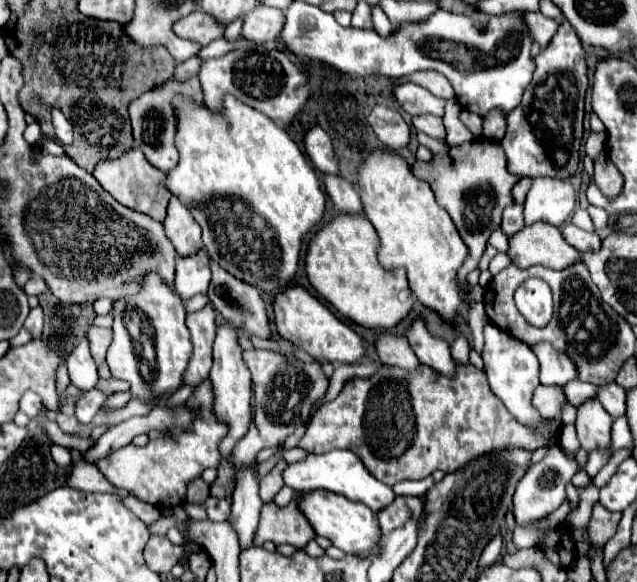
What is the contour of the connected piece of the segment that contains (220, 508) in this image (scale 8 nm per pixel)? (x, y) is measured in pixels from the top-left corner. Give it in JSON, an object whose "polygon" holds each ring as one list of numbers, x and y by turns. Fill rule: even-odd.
{"polygon":[[209,496,205,502,205,508,207,508,209,520,213,520,213,522,225,522,231,516,231,504,227,500,217,500,217,498]]}

